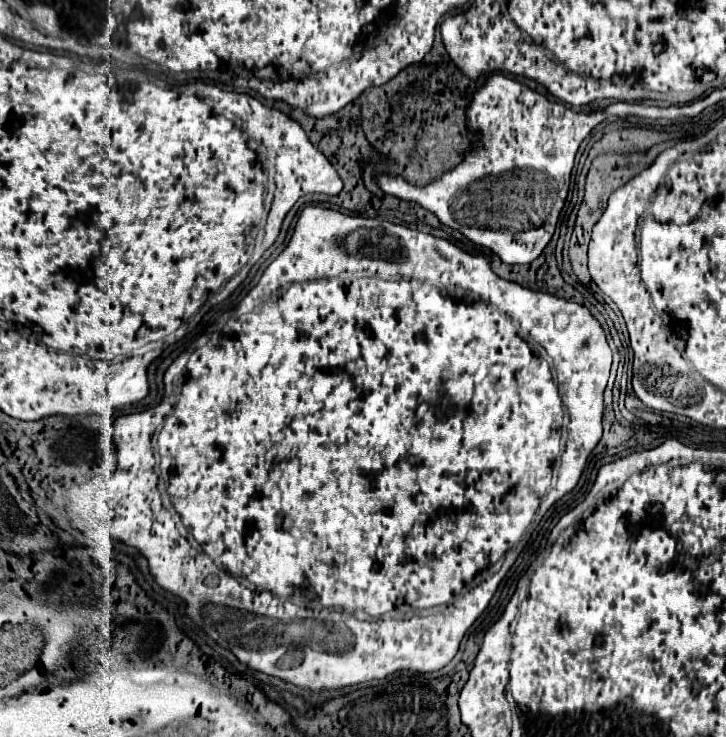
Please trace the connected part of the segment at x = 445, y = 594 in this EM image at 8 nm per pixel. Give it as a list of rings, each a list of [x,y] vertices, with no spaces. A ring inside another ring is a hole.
[[[305,206],[289,244],[267,266],[257,286],[247,292],[241,304],[249,304],[247,310],[251,312],[235,312],[239,316],[231,316],[223,330],[215,332],[205,346],[197,348],[193,354],[191,349],[186,350],[168,367],[163,380],[166,385],[164,396],[158,405],[107,422],[113,430],[111,442],[115,444],[117,466],[111,476],[93,476],[89,482],[73,490],[73,494],[77,494],[77,502],[81,502],[79,520],[89,524],[87,528],[97,528],[97,524],[103,524],[113,542],[133,546],[147,560],[153,580],[163,590],[185,602],[187,618],[195,620],[209,638],[231,650],[237,660],[251,670],[275,676],[309,692],[339,690],[361,682],[383,680],[399,670],[421,674],[441,670],[455,658],[467,628],[487,608],[500,582],[514,564],[514,558],[522,550],[522,545],[515,544],[524,544],[525,547],[530,534],[548,509],[577,486],[591,450],[601,440],[603,392],[612,365],[612,351],[601,324],[587,306],[557,298],[553,294],[533,292],[517,282],[503,280],[491,270],[483,256],[473,256],[445,238],[319,206]],[[564,404],[571,414],[571,422],[570,415],[564,412]],[[162,425],[157,436],[157,452],[161,456],[158,477],[155,474],[157,461],[150,442],[151,434],[156,430],[153,426]],[[159,480],[165,492],[169,492],[177,512],[167,510],[161,502]],[[129,516],[133,516],[133,540],[127,540]],[[217,568],[227,574],[217,574]],[[293,604],[307,610],[325,610],[327,624],[307,622],[307,626],[291,626],[293,620],[309,620],[309,614],[305,614],[305,610],[297,610]],[[359,612],[367,614],[361,622],[355,618]],[[263,616],[269,622],[277,620],[277,624],[261,624]]]

